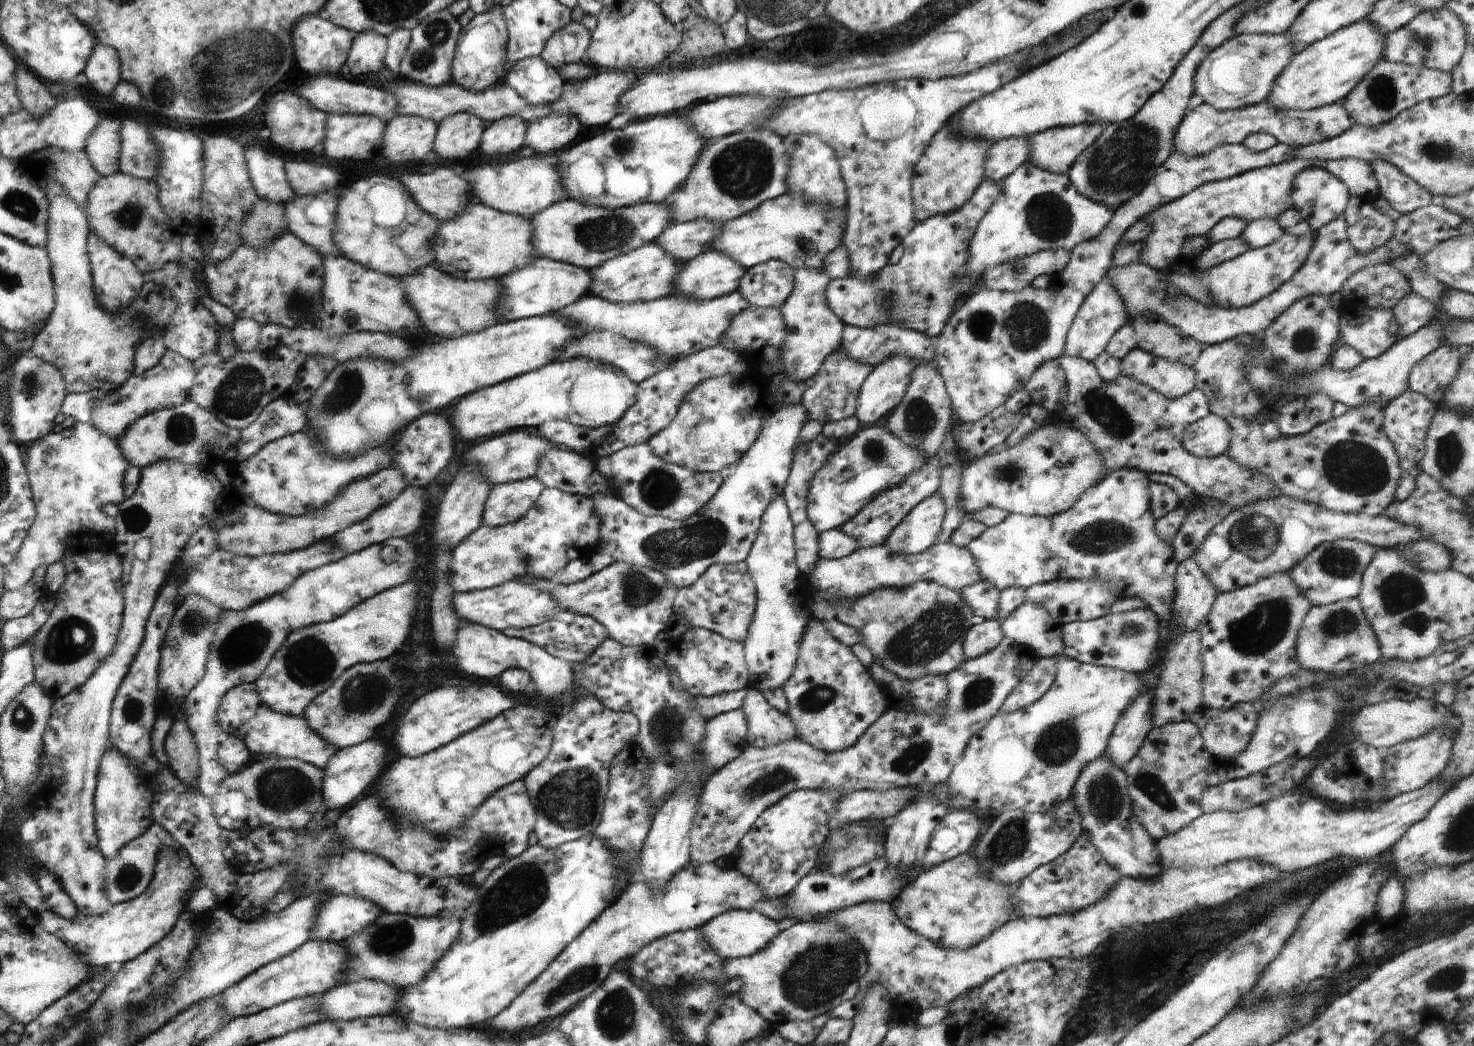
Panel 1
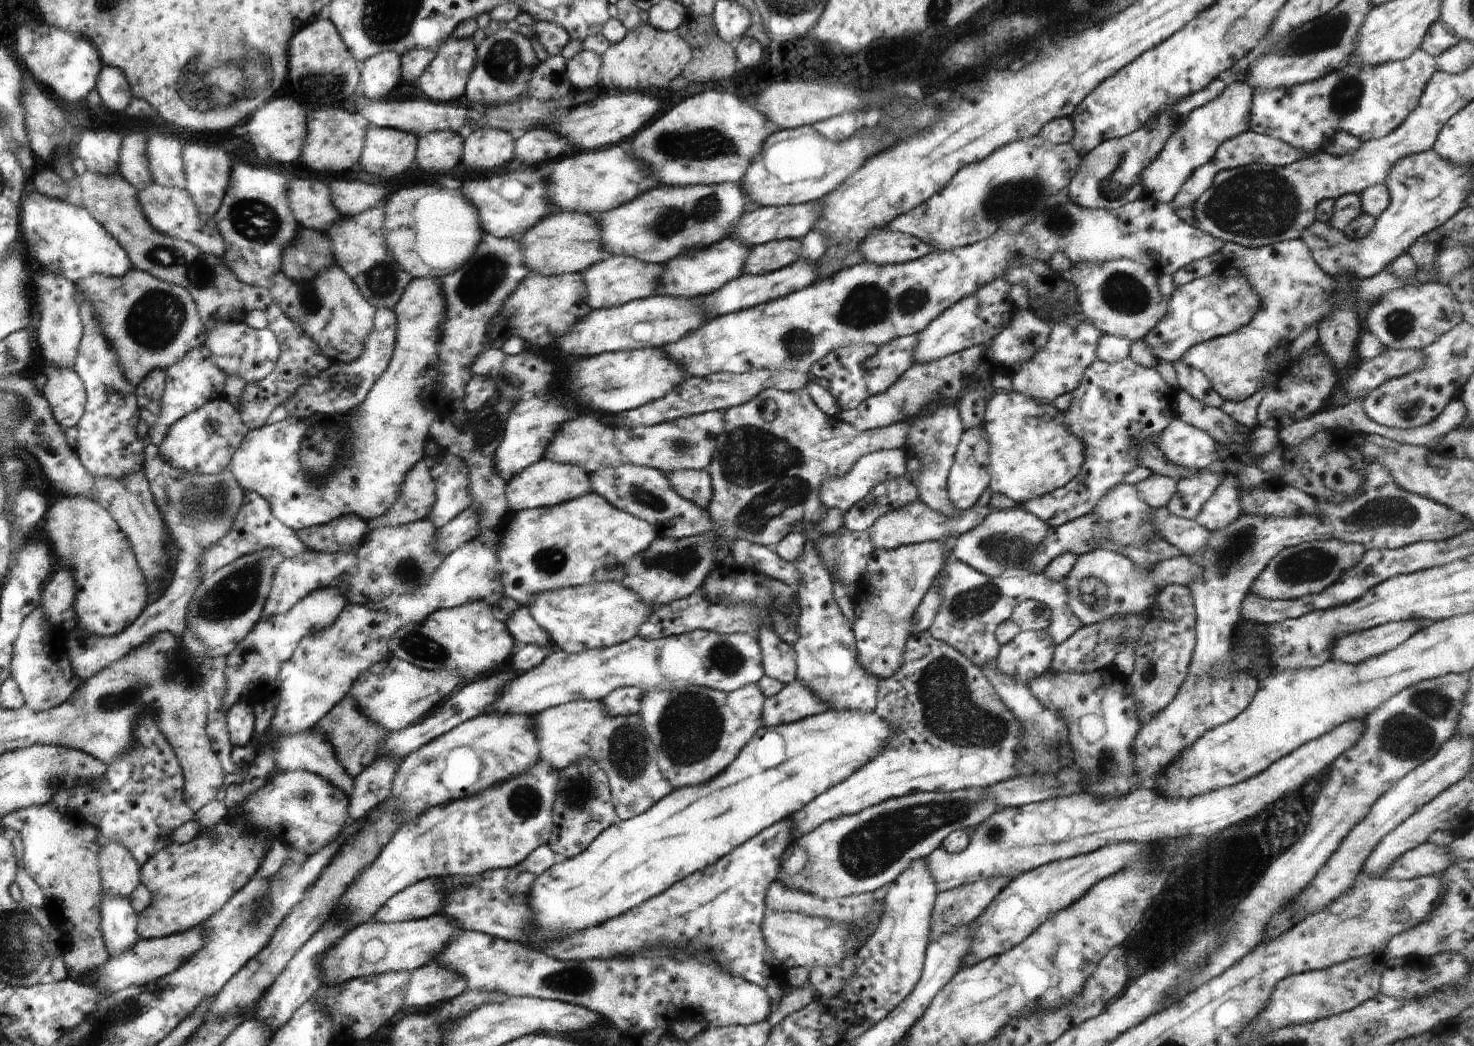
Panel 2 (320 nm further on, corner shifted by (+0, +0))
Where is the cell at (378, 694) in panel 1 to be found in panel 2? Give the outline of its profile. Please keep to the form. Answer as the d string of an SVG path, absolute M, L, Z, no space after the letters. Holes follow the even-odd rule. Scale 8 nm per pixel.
M394 656L390 660L379 660L359 677L360 684L352 688L350 696L356 696L359 707L388 731L404 730L419 723L462 682L462 677L446 669L429 671Z

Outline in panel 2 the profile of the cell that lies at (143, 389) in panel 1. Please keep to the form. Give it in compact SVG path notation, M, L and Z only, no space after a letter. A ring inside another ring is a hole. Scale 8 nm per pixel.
M196 348L196 352L192 352L192 356L184 356L184 360L180 360L180 364L174 364L172 368L166 370L166 390L162 394L162 412L158 418L158 424L154 428L150 428L150 432L146 432L146 437L150 437L152 443L160 446L164 442L168 432L168 428L179 422L183 416L194 413L200 406L204 406L206 402L214 400L216 396L224 394L224 384L226 384L226 374L214 364L210 350L204 348Z

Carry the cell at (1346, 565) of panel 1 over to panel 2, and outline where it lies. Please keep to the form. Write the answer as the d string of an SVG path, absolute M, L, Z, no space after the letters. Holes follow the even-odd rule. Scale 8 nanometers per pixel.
M1336 539L1304 541L1282 549L1273 556L1254 579L1249 592L1263 599L1287 601L1323 591L1340 580L1343 572L1355 567L1364 553L1365 548L1358 543L1345 543Z

